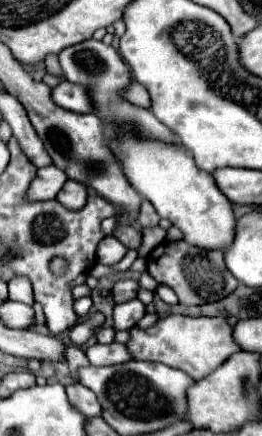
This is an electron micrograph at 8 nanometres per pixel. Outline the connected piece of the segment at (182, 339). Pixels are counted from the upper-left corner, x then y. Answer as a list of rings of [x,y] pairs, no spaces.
[[[172,314],[172,316],[160,318],[148,330],[140,330],[134,326],[130,330],[130,334],[132,334],[132,338],[128,342],[128,350],[132,352],[134,360],[162,362],[166,366],[186,372],[194,380],[200,380],[200,378],[212,374],[232,354],[240,352],[240,346],[232,338],[232,326],[222,316],[192,318],[192,316]]]

